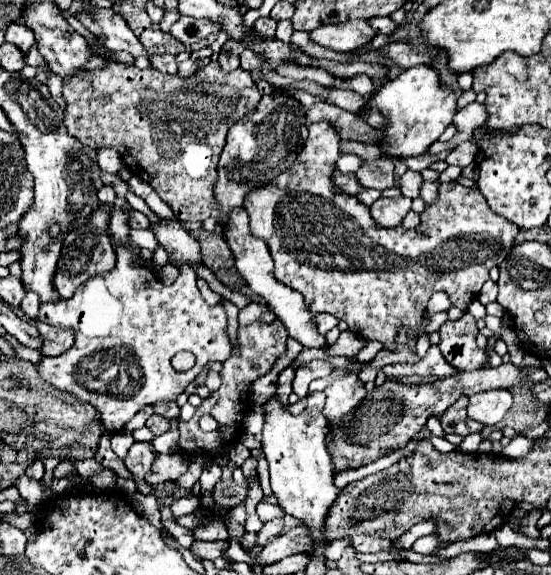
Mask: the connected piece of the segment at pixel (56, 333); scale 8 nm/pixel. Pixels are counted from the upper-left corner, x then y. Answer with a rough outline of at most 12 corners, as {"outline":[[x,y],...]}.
{"outline":[[37,323],[41,355],[61,355],[75,343],[73,331]]}

